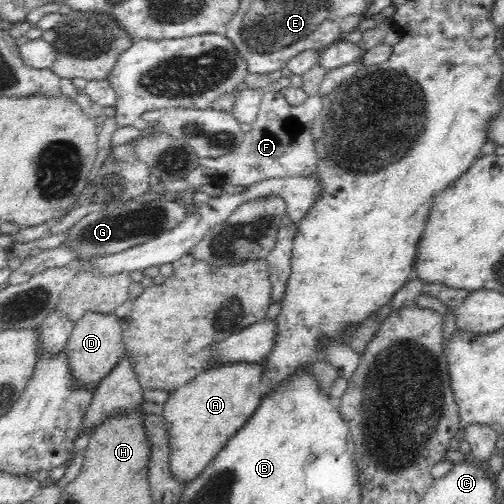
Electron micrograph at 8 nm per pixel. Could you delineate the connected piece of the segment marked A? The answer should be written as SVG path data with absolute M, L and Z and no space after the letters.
M216 362L169 394L163 416L175 478L189 483L200 476L228 439L251 418L265 394L264 372L265 366L258 362Z

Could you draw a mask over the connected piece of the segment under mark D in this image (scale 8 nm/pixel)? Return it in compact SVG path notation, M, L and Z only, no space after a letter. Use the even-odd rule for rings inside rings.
M95 310L84 312L84 316L74 323L65 346L72 376L77 382L98 386L98 382L116 366L125 352L123 343L122 320L113 312L104 314Z

